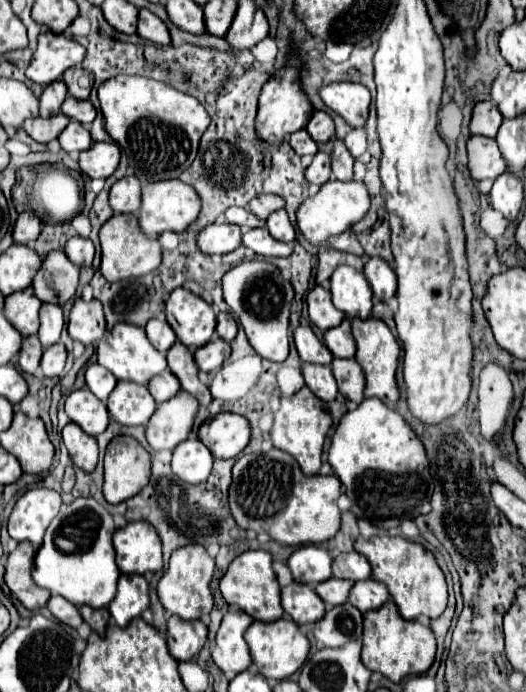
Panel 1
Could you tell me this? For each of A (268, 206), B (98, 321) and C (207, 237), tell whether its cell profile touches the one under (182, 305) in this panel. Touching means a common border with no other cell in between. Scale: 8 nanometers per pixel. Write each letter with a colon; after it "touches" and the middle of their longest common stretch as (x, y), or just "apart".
A: apart
B: apart
C: apart

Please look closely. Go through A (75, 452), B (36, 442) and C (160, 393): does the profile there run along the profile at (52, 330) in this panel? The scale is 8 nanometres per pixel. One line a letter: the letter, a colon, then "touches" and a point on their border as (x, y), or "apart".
A: apart
B: apart
C: apart

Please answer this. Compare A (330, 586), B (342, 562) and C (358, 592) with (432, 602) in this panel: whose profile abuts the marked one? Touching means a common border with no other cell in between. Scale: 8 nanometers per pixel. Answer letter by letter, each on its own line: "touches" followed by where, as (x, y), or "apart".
A: apart
B: touches (366, 559)
C: touches (382, 583)

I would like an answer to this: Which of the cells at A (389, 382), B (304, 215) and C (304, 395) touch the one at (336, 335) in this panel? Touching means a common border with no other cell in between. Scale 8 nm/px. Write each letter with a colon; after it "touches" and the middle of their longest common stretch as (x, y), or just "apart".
A: touches (353, 337)
B: apart
C: apart

